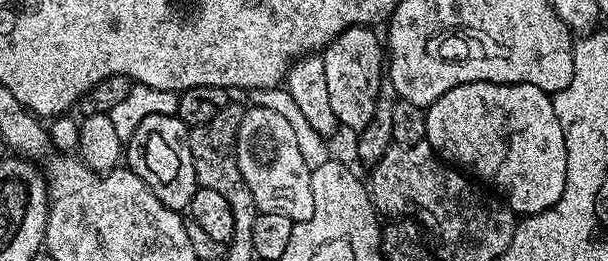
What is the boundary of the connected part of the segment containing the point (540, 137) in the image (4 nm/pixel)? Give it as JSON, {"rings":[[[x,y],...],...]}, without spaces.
{"rings":[[[470,81],[445,91],[445,95],[426,106],[426,111],[427,144],[433,146],[444,161],[466,171],[472,178],[488,181],[497,192],[503,193],[506,208],[517,215],[530,215],[553,207],[557,199],[561,199],[567,174],[565,135],[557,111],[553,111],[551,97],[545,91],[532,85]]]}

